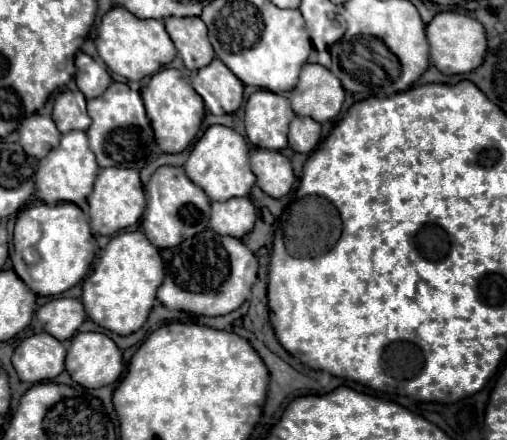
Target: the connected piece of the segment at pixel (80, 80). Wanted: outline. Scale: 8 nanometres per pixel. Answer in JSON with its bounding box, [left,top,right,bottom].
[75,53,111,99]

